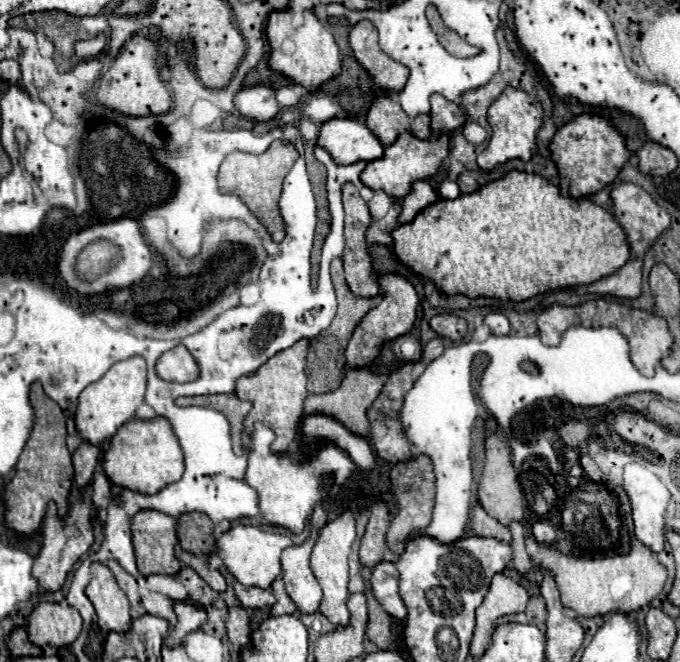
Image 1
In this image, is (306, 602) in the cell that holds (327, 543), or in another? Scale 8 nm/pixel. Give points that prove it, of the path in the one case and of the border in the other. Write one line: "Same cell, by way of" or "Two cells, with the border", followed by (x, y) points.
Two cells, with the border (319, 610), (323, 591), (318, 580), (314, 577), (312, 569), (310, 569), (310, 555), (322, 527), (326, 525), (330, 517)

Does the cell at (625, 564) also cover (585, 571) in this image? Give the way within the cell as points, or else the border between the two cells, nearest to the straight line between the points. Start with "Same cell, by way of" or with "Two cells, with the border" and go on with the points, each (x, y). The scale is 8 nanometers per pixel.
Same cell, by way of (605, 568)

